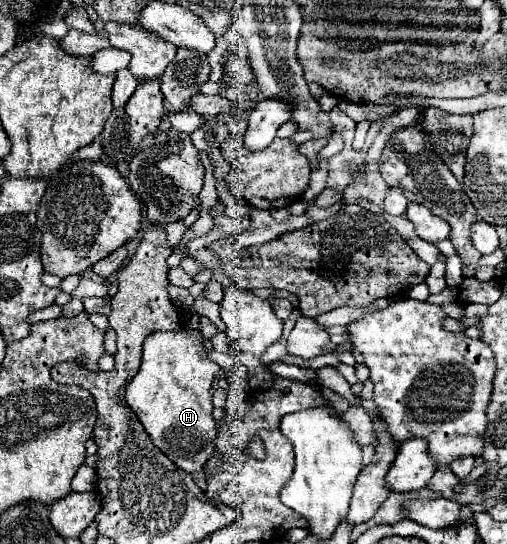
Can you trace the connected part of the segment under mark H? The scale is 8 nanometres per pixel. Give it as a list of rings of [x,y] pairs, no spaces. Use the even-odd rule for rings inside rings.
[[[200,330],[154,332],[144,342],[140,372],[126,386],[126,402],[138,414],[150,440],[182,470],[200,476],[206,460],[214,454],[216,420],[212,416],[214,386],[222,368],[208,360]]]

